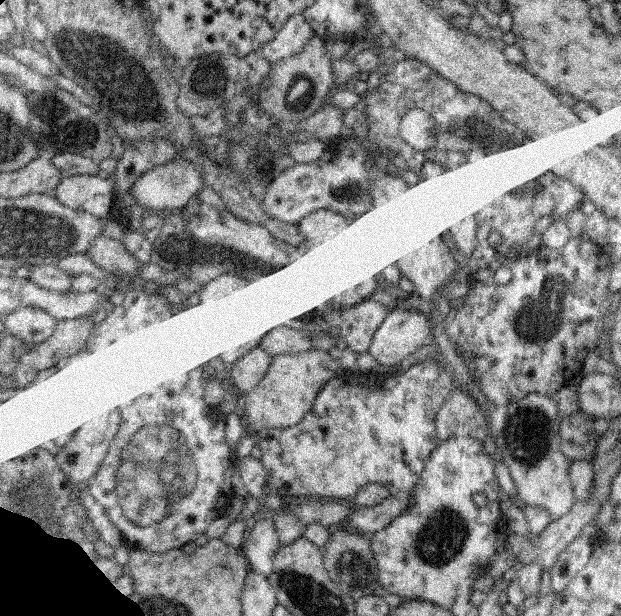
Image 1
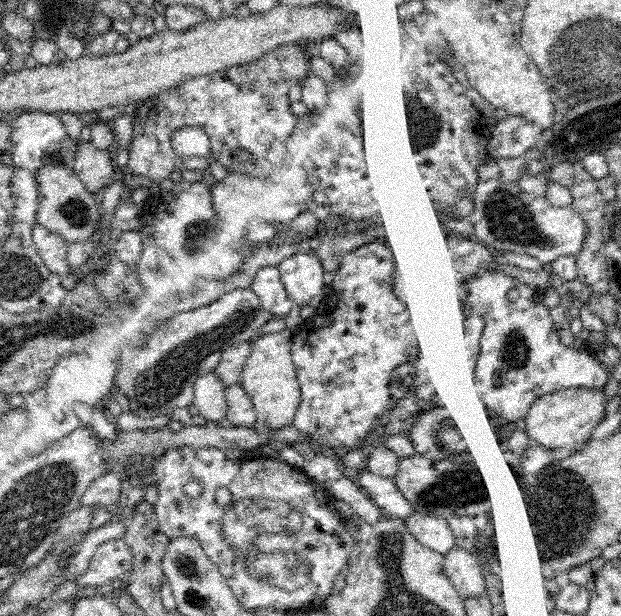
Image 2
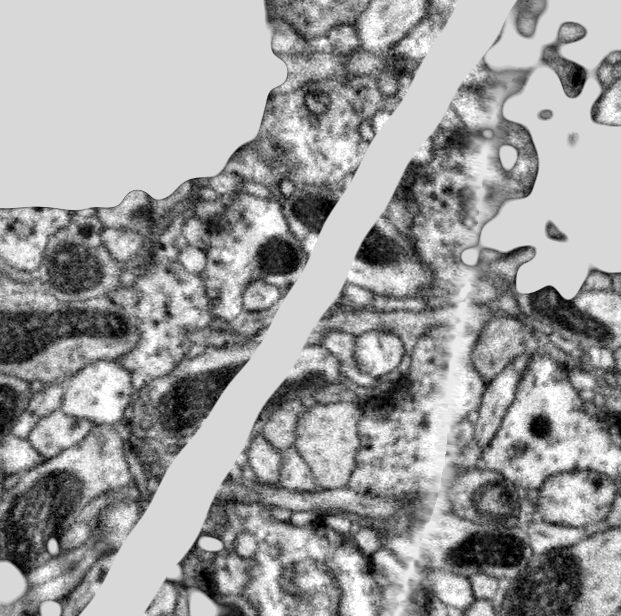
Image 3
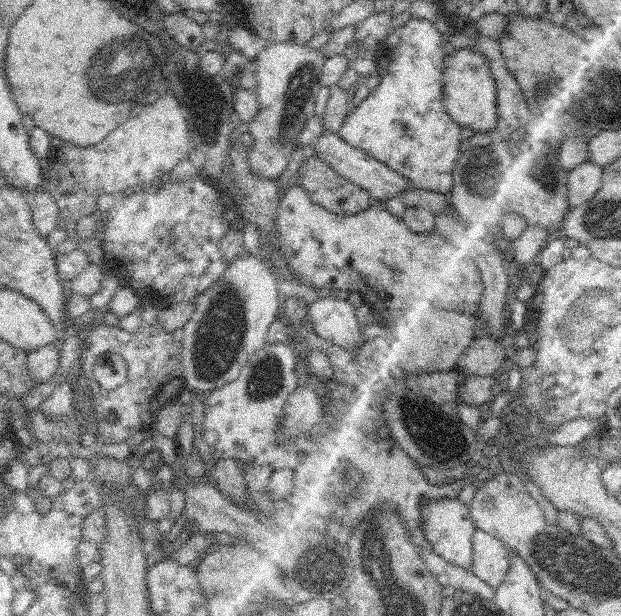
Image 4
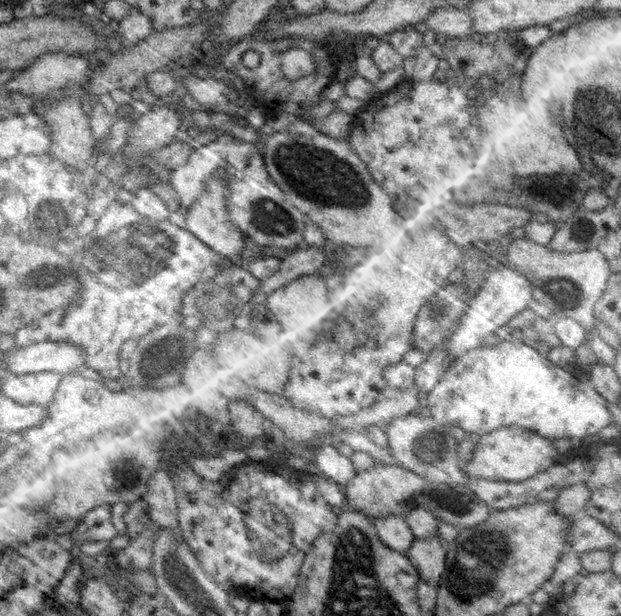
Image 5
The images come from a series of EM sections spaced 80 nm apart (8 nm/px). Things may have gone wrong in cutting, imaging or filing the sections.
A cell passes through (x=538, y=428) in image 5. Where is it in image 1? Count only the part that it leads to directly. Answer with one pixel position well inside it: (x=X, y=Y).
(x=439, y=550)

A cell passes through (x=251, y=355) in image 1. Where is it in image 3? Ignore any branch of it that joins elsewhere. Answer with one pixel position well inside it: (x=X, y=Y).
(x=295, y=475)

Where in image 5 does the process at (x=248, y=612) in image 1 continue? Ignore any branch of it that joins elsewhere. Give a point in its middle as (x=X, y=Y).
(x=394, y=531)

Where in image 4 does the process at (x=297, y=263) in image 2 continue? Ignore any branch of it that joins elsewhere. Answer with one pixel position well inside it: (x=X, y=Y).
(x=337, y=320)

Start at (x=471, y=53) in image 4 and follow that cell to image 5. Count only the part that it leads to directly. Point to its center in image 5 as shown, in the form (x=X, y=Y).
(x=510, y=453)

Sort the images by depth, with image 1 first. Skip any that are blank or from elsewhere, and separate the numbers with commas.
1, 2, 3, 4, 5

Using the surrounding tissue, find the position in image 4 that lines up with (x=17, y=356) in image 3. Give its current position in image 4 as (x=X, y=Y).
(x=418, y=611)

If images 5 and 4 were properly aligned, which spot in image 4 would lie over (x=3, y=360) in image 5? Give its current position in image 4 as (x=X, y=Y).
(x=467, y=589)

